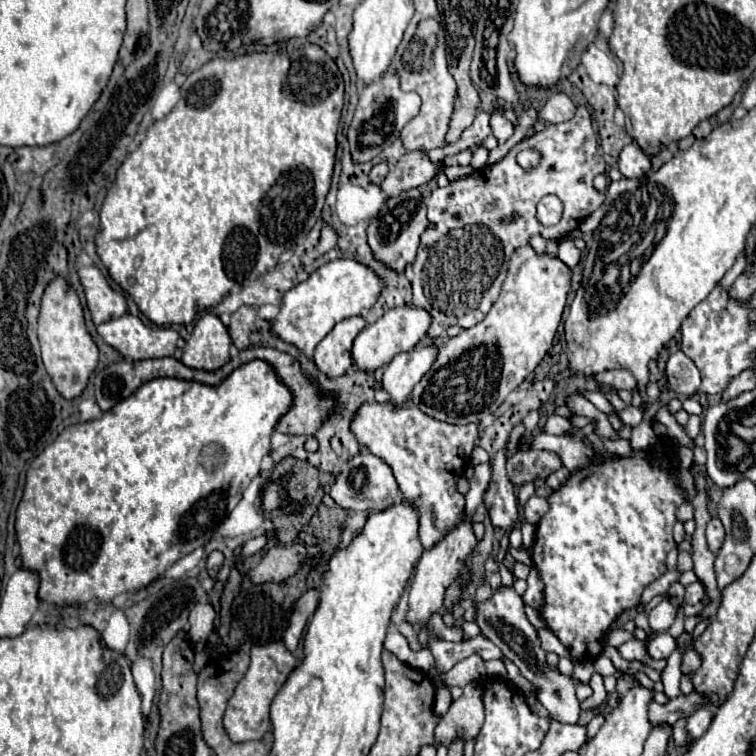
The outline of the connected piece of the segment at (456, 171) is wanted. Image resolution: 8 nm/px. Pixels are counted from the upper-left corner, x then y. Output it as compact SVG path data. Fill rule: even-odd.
M445 166L443 172L447 175L448 179L459 180L459 178L465 178L465 176L471 176L475 170L470 166Z

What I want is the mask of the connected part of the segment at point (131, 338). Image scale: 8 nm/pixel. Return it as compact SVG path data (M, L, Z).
M123 314L97 326L99 336L129 360L167 358L177 348L179 334L173 328L145 324L133 314Z

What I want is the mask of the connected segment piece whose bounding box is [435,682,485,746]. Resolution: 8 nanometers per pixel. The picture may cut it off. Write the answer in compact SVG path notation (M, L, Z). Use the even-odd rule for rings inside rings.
M469 682L463 688L463 696L451 704L443 722L439 722L435 730L435 738L439 744L449 746L455 738L475 738L483 726L483 700L481 700L481 686L477 682Z

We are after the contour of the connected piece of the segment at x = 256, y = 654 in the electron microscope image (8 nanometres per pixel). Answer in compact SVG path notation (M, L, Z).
M283 640L259 644L251 648L251 664L239 686L235 688L235 694L229 700L223 724L233 742L247 742L247 740L259 740L265 736L265 732L271 726L269 720L269 706L273 698L277 696L279 688L285 684L289 674L295 670L297 658L293 652L289 652L283 644Z

